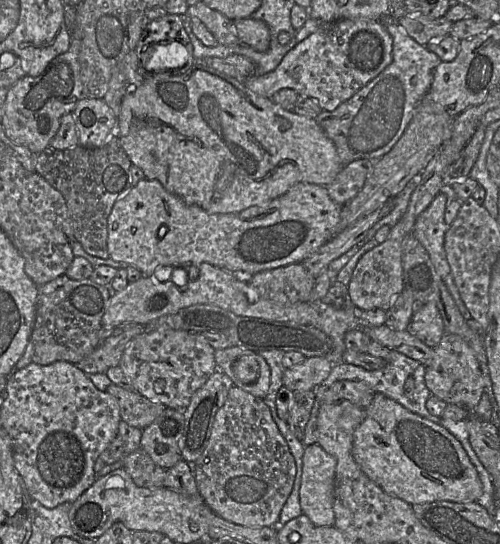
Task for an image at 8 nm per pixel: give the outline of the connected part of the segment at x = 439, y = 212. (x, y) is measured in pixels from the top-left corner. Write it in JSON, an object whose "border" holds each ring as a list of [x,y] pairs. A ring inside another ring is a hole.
{"border":[[[446,193],[437,194],[430,205],[417,217],[412,234],[428,252],[437,274],[443,280],[457,307],[465,308],[467,311],[466,314],[462,314],[467,321],[472,316],[455,285],[444,249],[445,233],[449,226],[444,220],[448,201],[449,197]]]}

